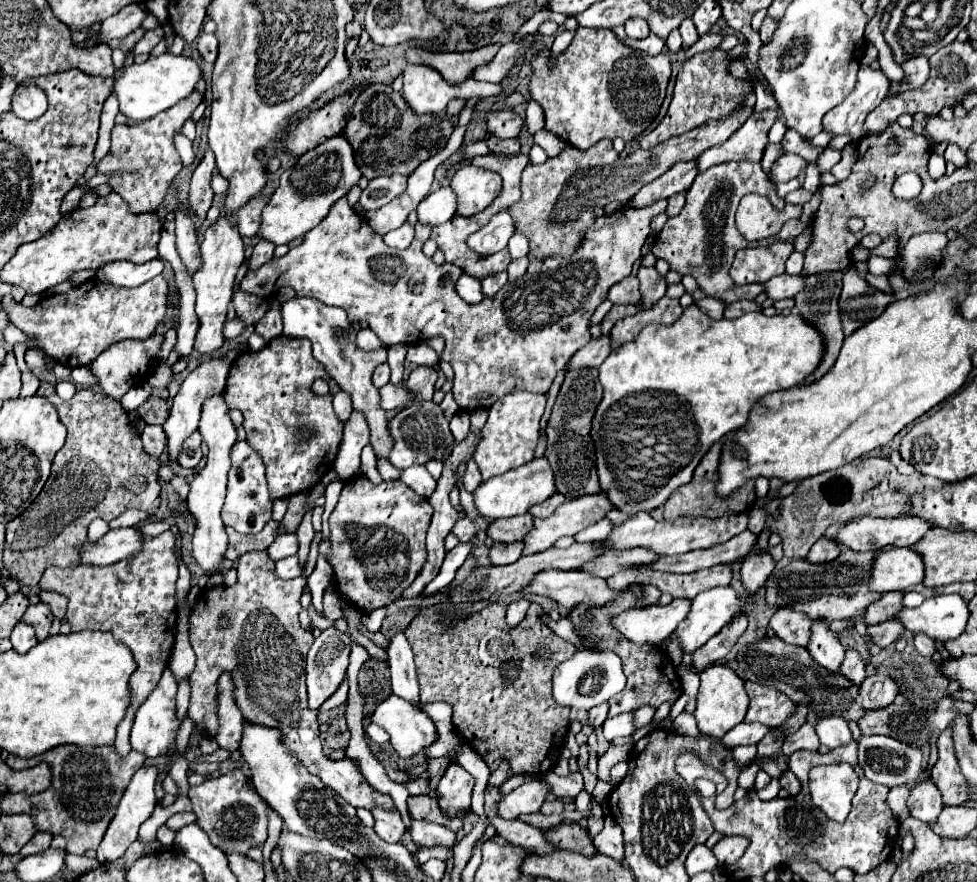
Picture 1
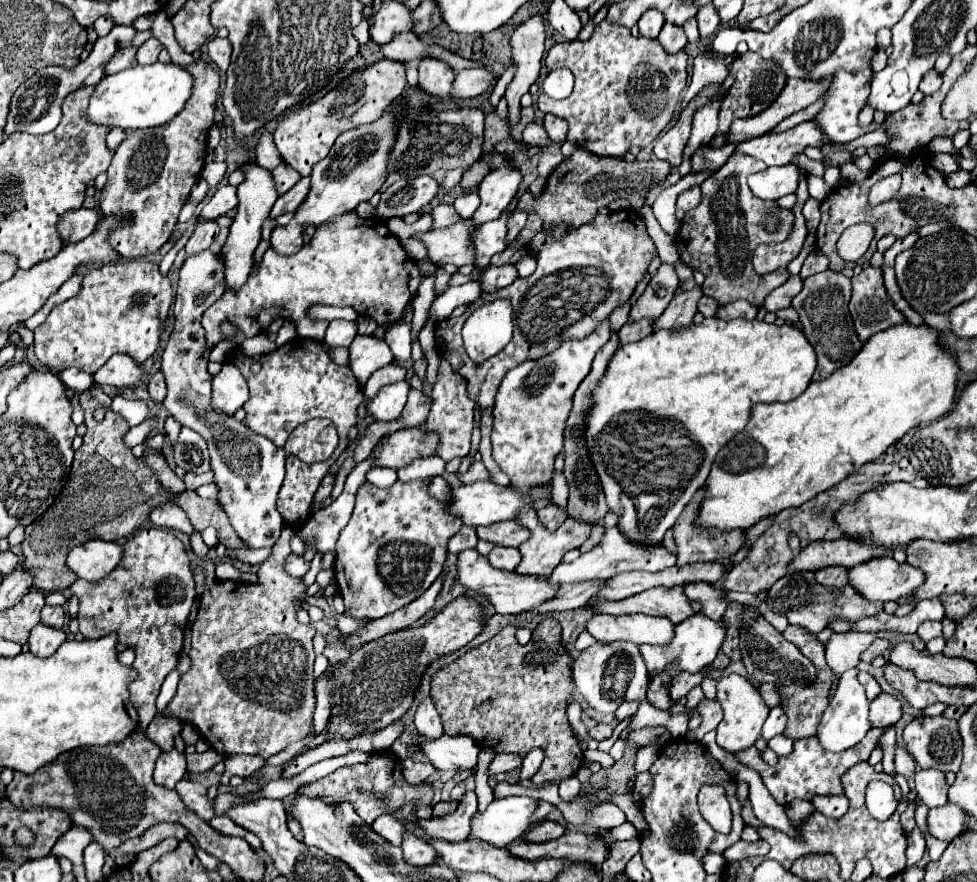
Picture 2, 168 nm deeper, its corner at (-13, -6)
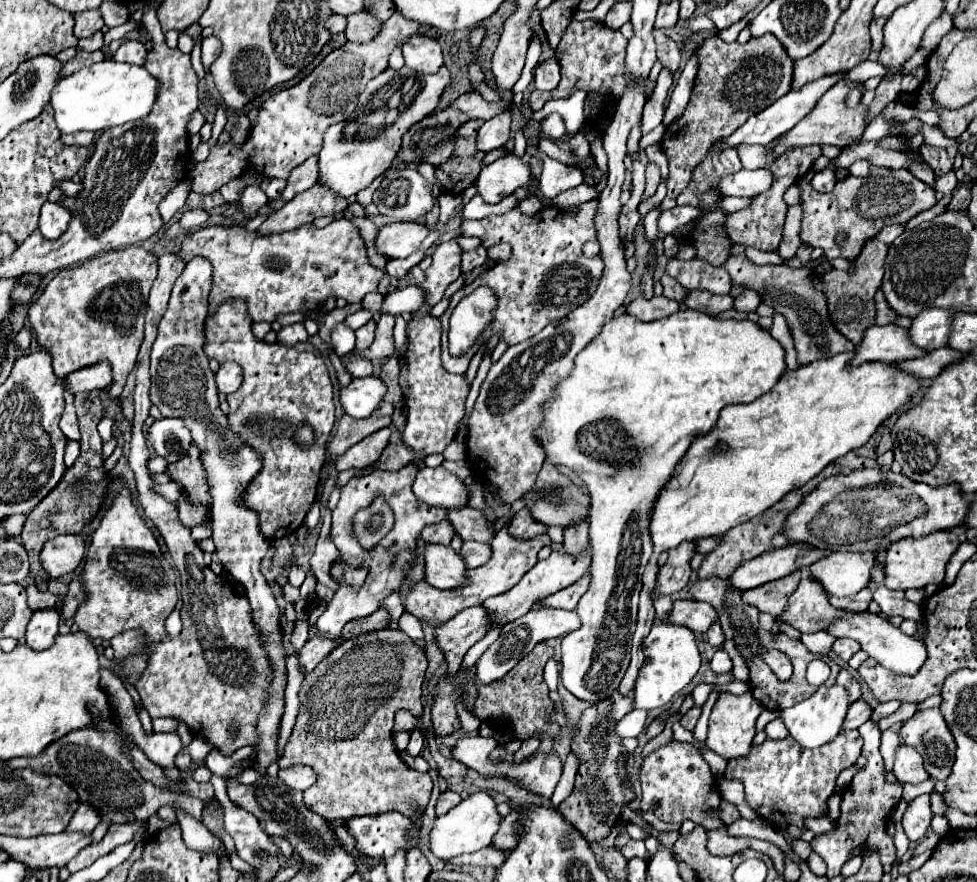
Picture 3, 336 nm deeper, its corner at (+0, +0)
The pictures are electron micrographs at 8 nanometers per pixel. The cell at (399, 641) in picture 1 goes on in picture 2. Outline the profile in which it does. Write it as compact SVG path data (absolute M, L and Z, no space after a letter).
M426 697L426 699L420 703L420 707L418 707L418 711L416 711L416 717L414 717L414 723L416 723L418 733L420 733L422 737L426 737L426 739L438 739L438 737L444 733L440 715L438 715L438 711L434 709L434 703L432 703L430 697Z

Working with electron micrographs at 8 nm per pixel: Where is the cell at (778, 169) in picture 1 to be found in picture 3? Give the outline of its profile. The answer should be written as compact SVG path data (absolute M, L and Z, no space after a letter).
M741 169L739 173L721 179L719 191L721 195L755 197L767 191L771 183L773 183L773 175L769 169Z

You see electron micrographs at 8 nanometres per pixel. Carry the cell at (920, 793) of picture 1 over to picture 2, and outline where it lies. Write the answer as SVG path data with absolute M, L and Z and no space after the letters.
M918 769L914 775L920 803L932 807L948 803L948 783L938 769Z

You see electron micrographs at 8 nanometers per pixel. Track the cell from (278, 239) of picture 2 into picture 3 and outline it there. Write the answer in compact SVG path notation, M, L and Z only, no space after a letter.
M313 185L309 191L287 201L275 215L267 217L257 229L257 235L279 235L297 229L307 221L311 223L315 217L343 212L347 207L345 197L333 195L333 191Z

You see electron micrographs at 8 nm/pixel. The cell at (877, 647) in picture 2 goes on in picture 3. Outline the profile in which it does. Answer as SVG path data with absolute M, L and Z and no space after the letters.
M837 639L833 643L833 651L843 659L843 661L849 661L857 651L859 651L859 643L853 641L853 639Z

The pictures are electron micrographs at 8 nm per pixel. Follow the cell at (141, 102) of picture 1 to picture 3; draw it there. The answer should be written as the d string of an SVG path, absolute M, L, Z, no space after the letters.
M105 59L85 67L69 77L61 77L51 95L55 121L61 133L75 131L103 131L129 121L143 119L153 109L161 91L161 81L145 67Z

